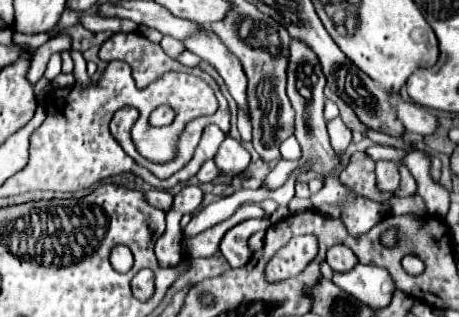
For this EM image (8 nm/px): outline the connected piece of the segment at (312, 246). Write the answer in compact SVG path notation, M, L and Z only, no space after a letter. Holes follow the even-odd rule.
M298 236L292 238L284 248L280 248L272 260L266 264L266 282L282 282L286 278L292 278L300 274L318 254L318 238ZM310 238L310 240L308 240Z

